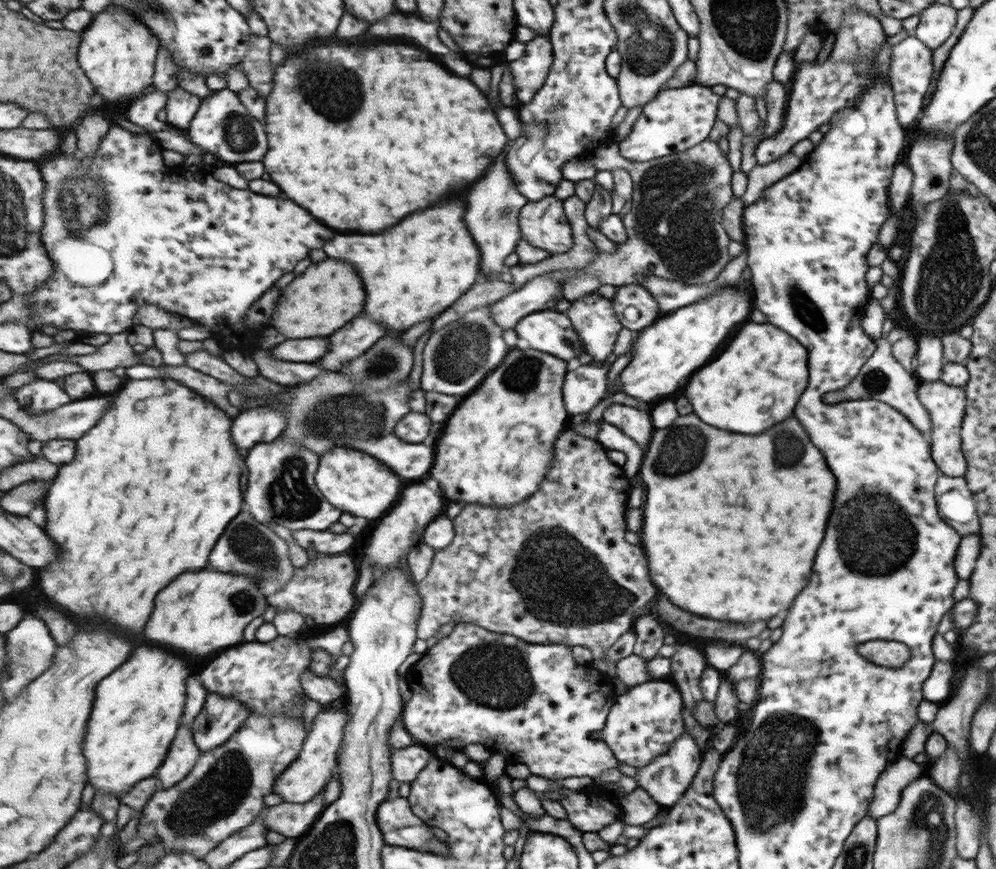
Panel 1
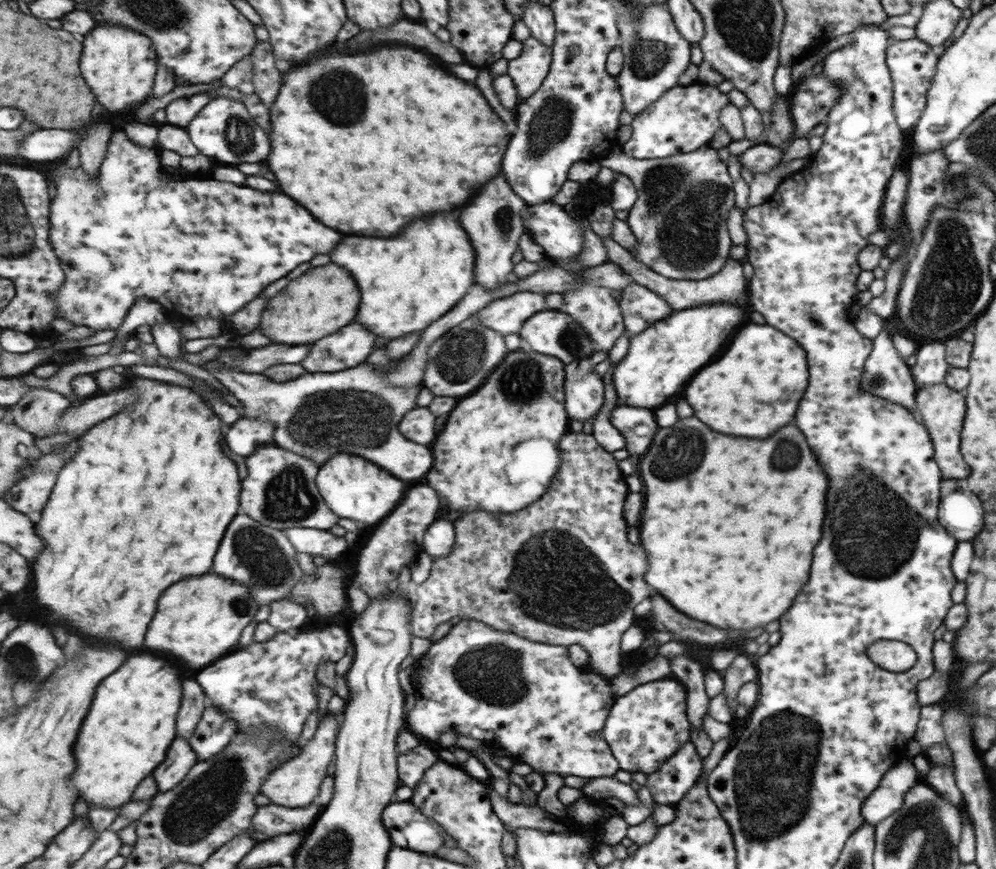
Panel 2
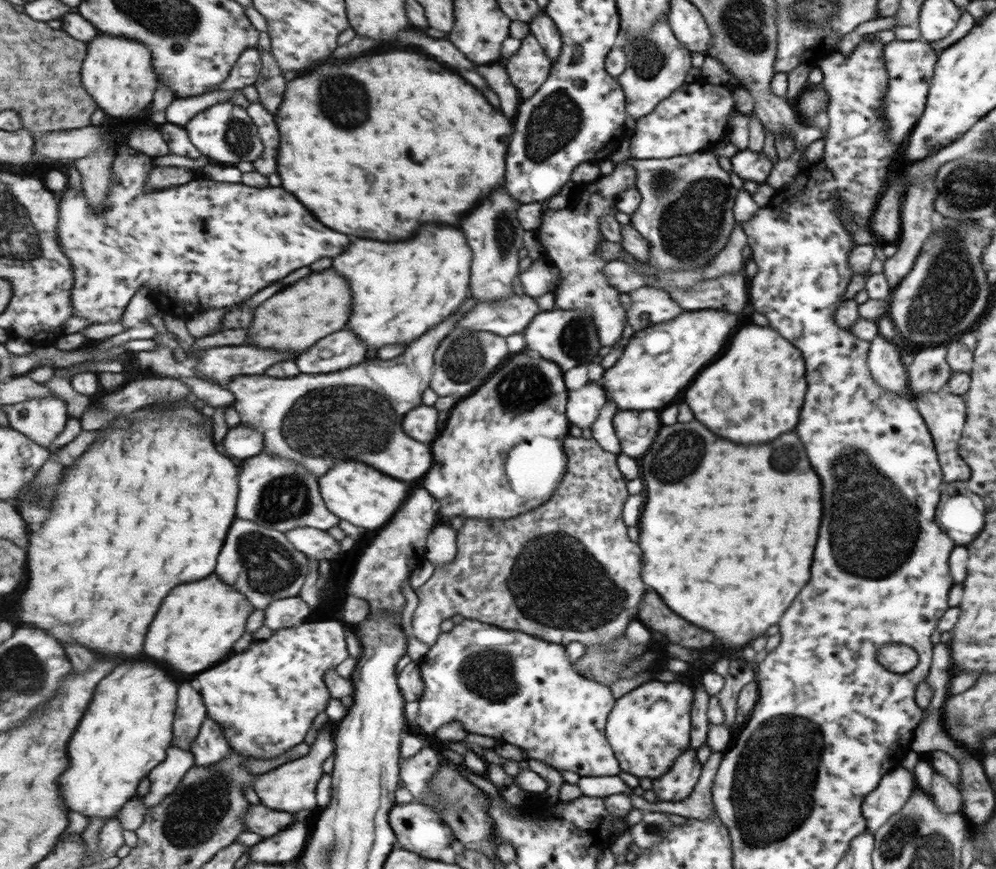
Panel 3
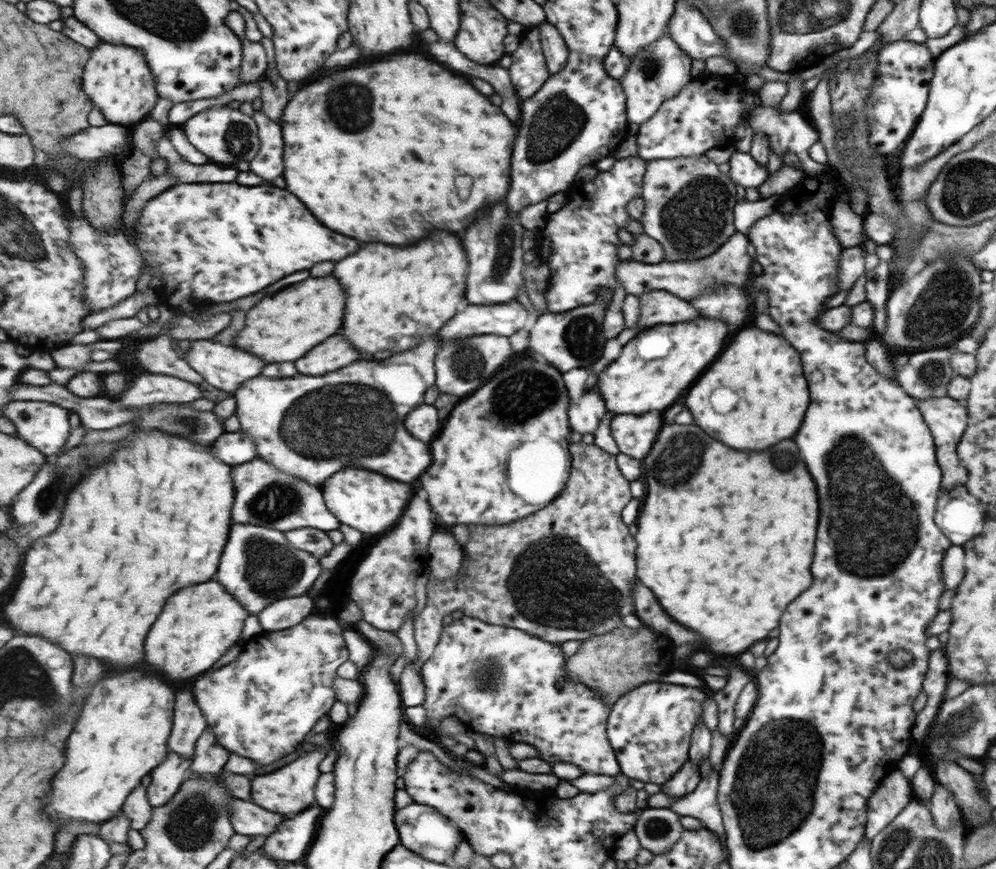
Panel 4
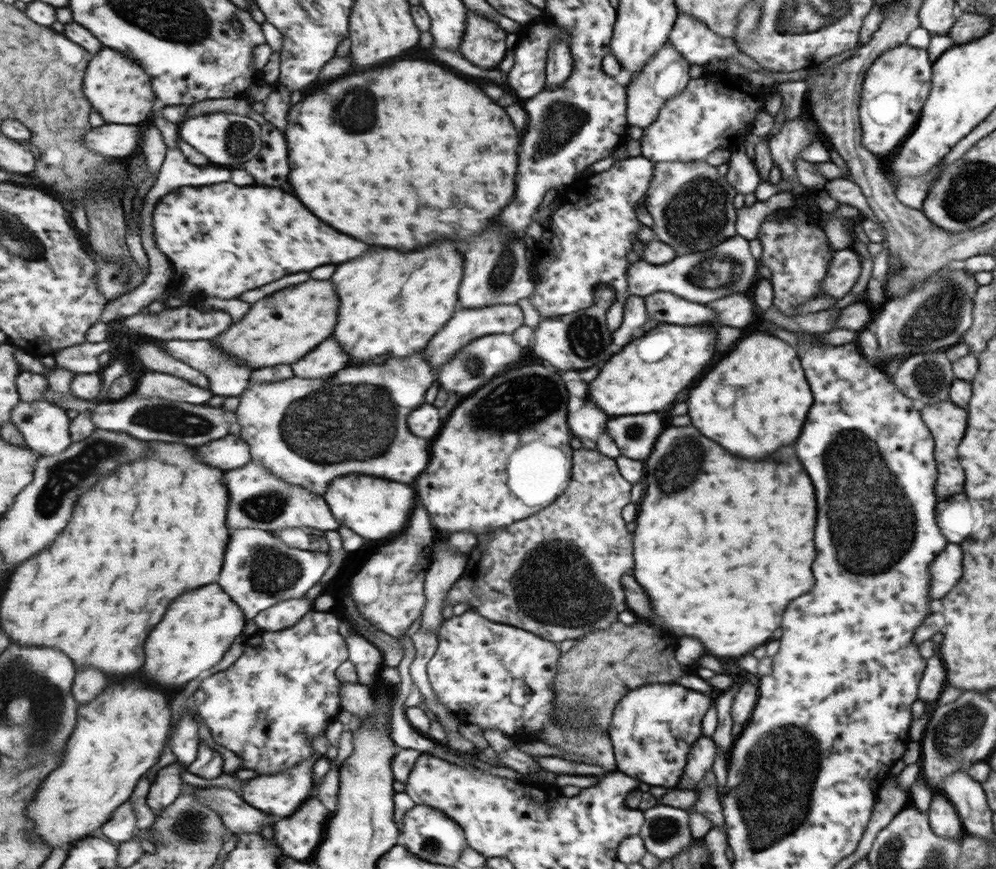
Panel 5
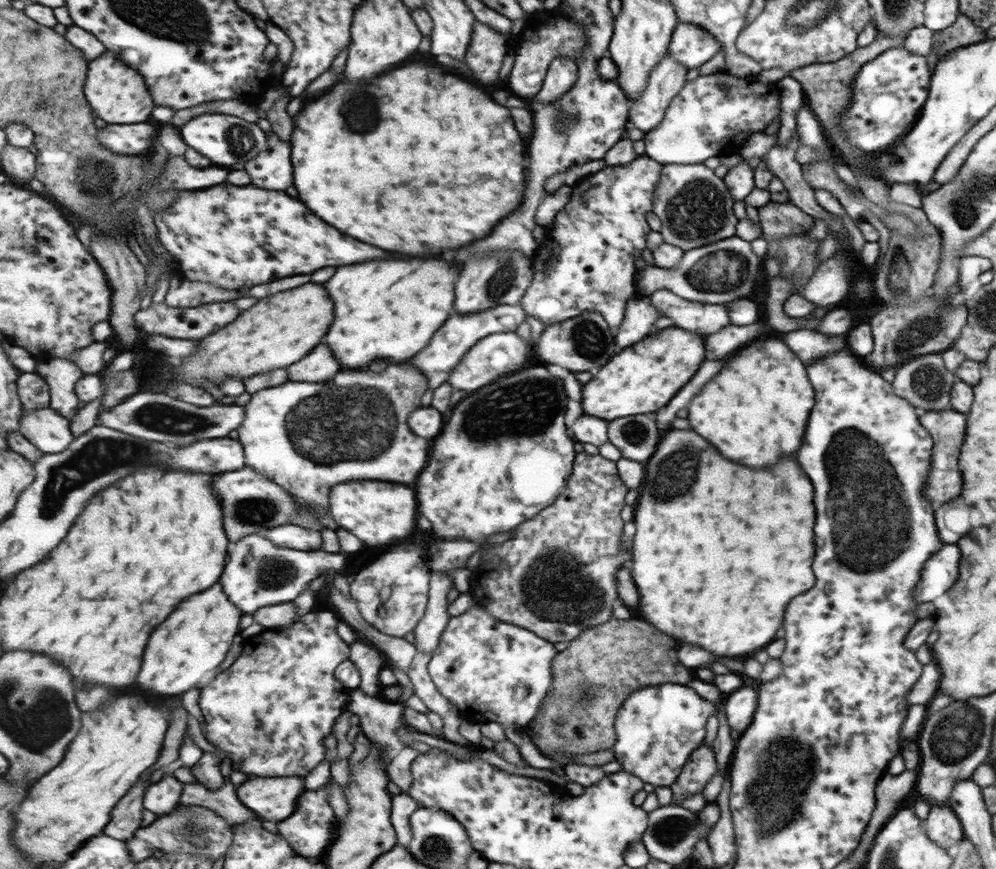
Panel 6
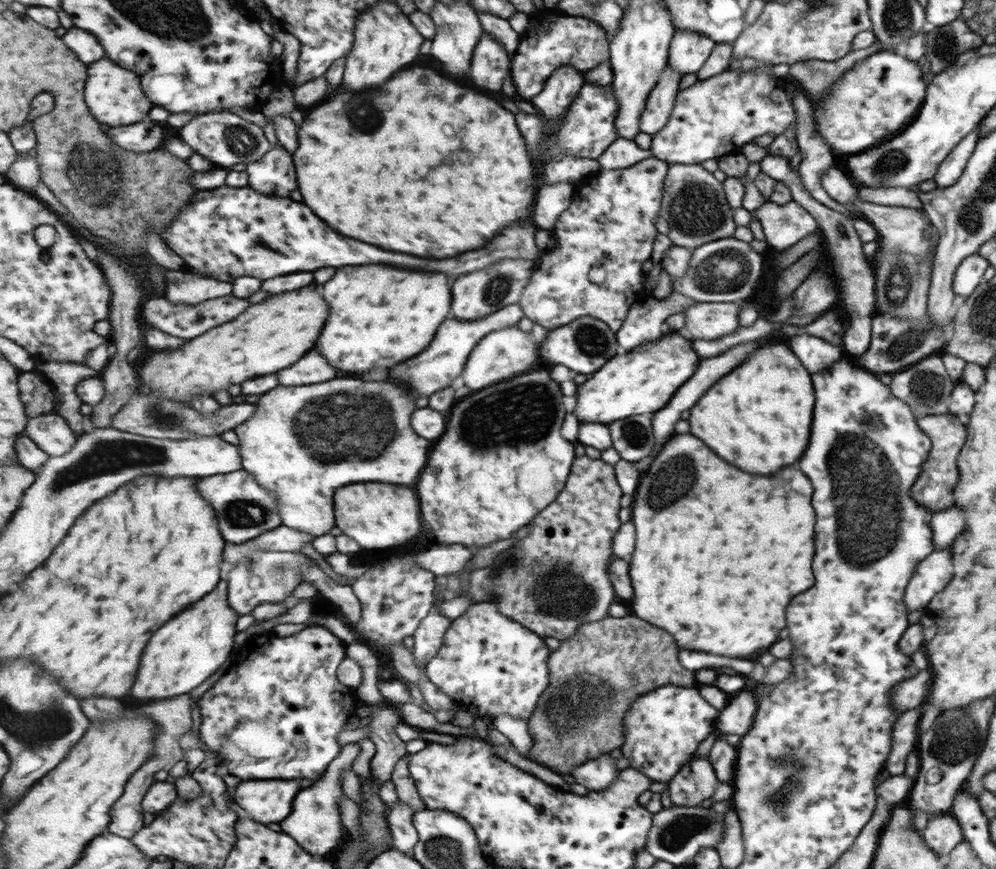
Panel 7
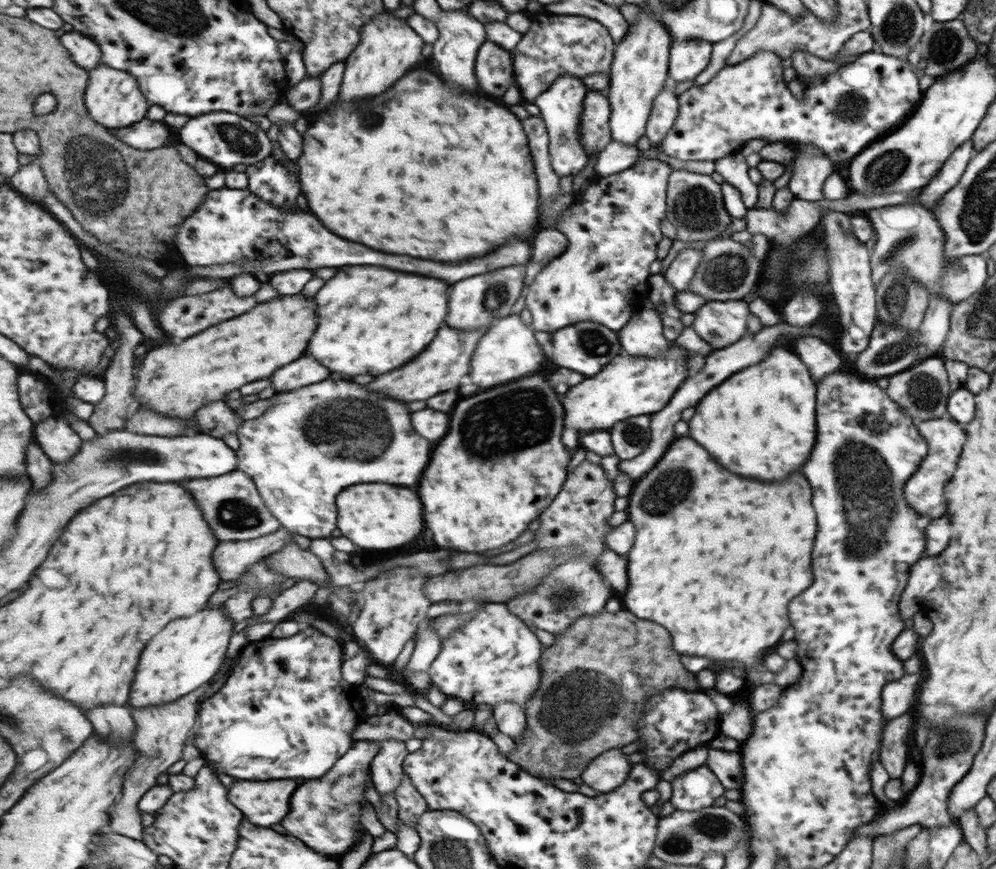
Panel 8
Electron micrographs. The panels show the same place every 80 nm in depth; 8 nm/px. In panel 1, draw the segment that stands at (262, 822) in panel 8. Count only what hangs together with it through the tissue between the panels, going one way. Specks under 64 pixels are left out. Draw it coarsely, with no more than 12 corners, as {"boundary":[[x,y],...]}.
{"boundary":[[322,707],[300,758],[277,779],[283,802],[315,799],[339,767],[346,707]]}

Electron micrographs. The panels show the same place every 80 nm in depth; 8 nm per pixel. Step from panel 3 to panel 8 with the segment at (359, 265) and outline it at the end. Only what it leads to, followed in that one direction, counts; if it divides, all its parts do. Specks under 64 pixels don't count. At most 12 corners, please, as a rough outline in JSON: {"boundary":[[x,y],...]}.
{"boundary":[[341,268],[309,352],[387,374],[449,314],[445,280]]}

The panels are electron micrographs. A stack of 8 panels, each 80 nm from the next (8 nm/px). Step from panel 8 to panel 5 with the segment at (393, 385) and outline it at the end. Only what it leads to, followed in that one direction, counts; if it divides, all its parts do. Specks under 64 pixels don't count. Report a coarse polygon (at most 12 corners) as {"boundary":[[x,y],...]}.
{"boundary":[[517,304],[459,308],[425,348],[440,368],[464,346],[524,326]]}

